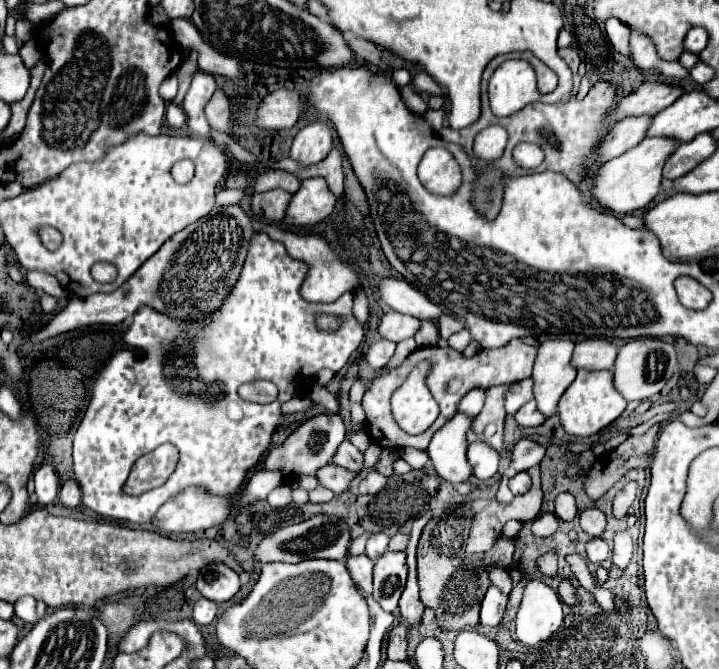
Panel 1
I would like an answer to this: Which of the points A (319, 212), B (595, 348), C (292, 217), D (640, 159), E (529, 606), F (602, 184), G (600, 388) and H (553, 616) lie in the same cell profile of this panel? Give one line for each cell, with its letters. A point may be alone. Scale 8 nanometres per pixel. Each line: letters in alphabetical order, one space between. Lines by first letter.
A C
B
D F
E H
G

